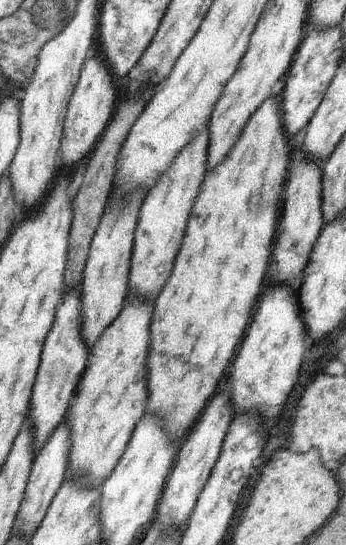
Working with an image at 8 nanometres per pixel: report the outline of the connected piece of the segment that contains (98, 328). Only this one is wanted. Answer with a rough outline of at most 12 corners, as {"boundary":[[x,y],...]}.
{"boundary":[[115,191],[92,238],[80,295],[88,351],[128,301],[144,191]]}

